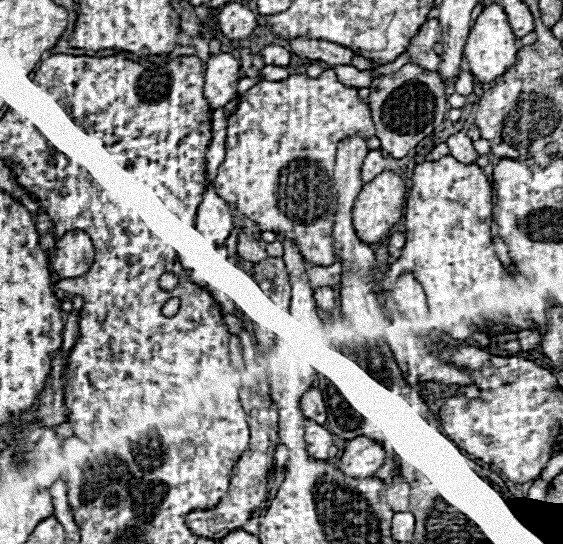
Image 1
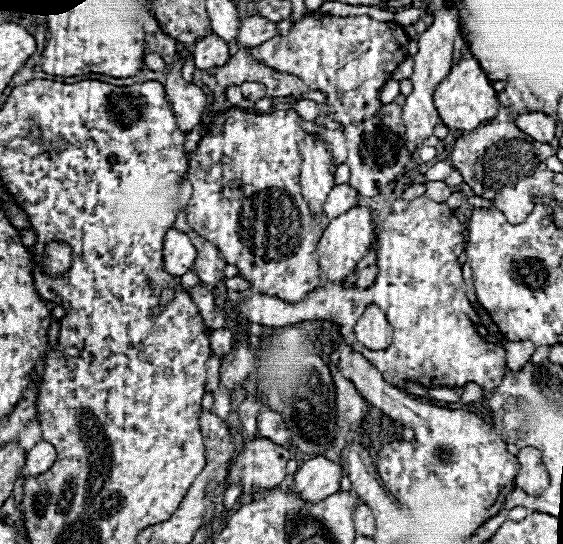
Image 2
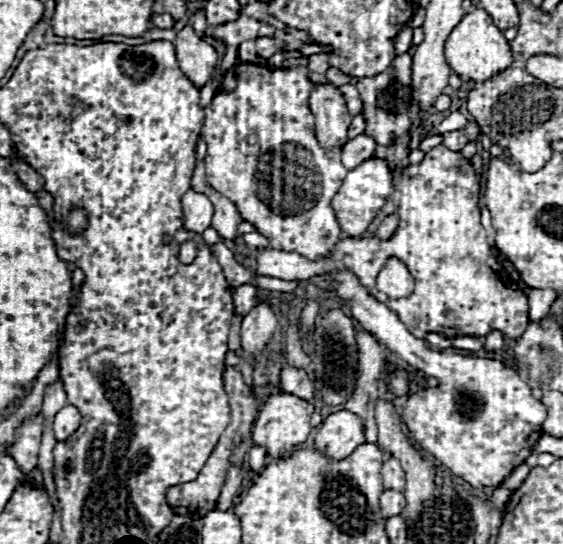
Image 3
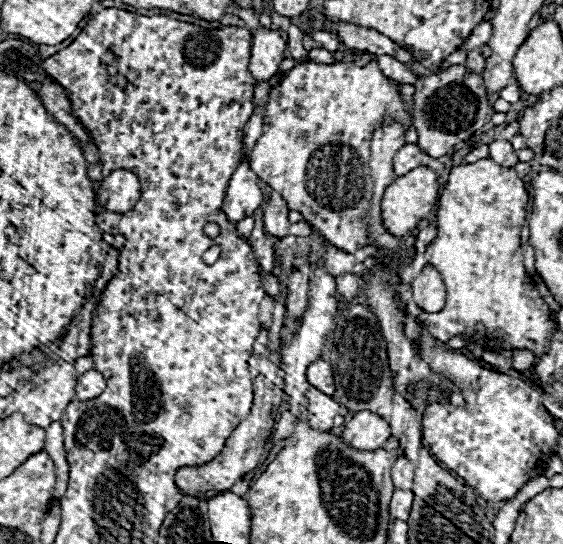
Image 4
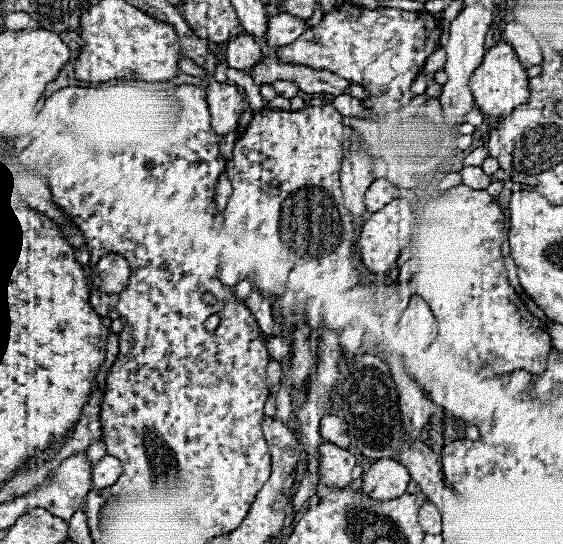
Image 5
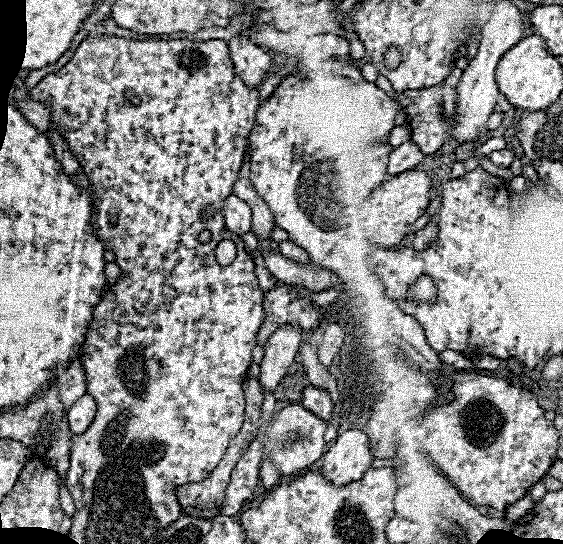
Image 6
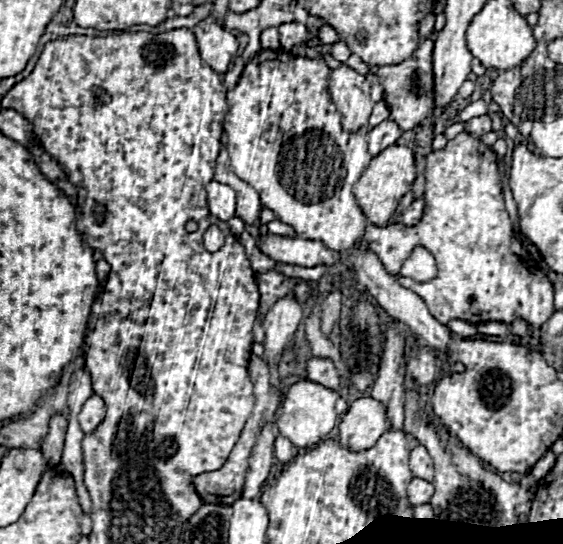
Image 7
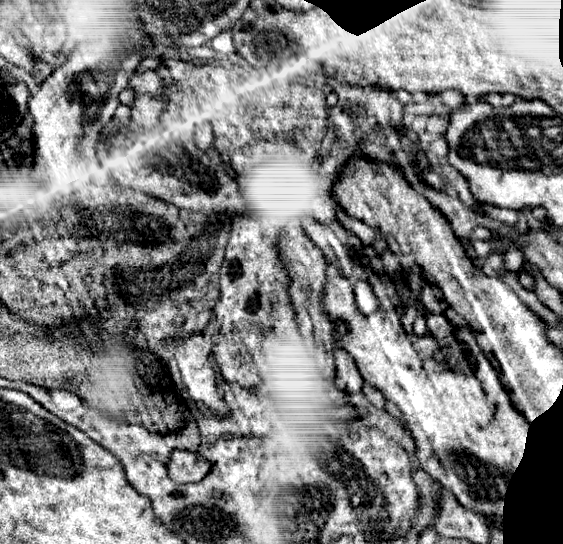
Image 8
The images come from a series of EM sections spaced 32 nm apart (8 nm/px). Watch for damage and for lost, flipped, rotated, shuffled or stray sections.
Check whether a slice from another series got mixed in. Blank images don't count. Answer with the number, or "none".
8

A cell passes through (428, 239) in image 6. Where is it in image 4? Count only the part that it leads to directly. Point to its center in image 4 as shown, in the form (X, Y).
(426, 236)

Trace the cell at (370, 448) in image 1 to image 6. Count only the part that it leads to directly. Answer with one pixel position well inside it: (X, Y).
(346, 462)

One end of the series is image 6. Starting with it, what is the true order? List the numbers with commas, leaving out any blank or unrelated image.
6, 7, 3, 2, 5, 4, 1

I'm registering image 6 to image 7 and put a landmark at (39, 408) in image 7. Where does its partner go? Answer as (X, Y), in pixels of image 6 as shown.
(32, 400)

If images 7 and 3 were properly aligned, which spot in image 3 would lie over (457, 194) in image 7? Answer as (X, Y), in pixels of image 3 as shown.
(433, 208)

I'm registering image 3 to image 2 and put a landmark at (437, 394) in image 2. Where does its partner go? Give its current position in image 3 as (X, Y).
(460, 343)

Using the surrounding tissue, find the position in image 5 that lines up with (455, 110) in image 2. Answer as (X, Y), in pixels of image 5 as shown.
(489, 98)

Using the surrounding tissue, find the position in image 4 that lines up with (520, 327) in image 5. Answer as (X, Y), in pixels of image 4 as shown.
(528, 309)

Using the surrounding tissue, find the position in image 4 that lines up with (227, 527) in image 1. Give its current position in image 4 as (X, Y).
(215, 488)

